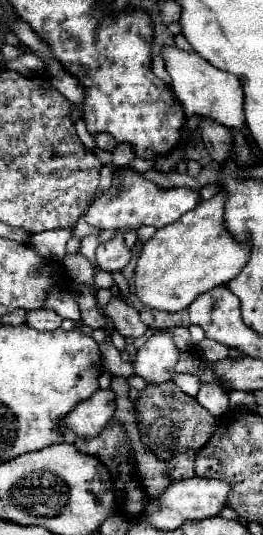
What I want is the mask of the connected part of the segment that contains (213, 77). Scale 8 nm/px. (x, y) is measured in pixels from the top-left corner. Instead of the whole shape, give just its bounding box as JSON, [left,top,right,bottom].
[163,47,245,131]

